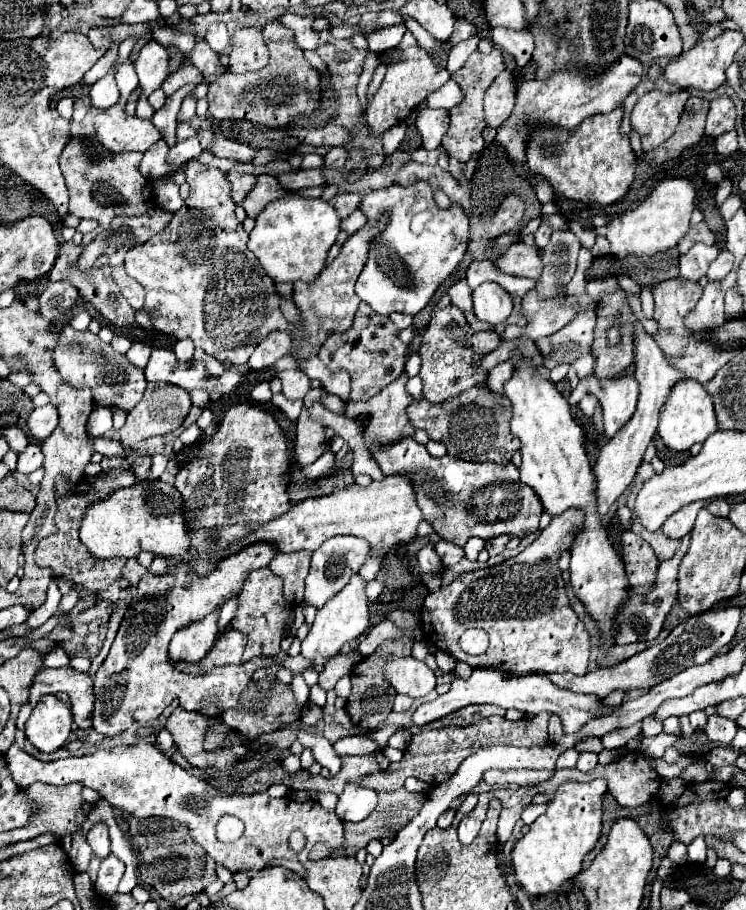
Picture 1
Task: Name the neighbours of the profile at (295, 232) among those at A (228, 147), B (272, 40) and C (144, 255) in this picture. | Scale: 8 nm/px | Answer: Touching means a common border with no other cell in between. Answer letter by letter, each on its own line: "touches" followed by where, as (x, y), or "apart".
A: apart
B: apart
C: touches (258, 260)

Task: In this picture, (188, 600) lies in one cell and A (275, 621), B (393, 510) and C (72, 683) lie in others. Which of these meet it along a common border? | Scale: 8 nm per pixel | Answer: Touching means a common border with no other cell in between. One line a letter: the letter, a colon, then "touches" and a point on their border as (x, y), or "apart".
A: touches (248, 575)
B: touches (248, 546)
C: touches (93, 703)

